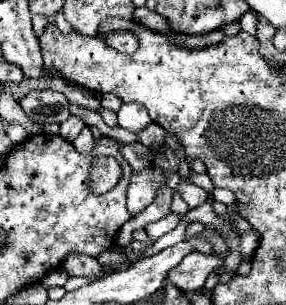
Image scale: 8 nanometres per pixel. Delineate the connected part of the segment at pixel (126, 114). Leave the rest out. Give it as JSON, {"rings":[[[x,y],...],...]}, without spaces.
{"rings":[[[135,102],[123,104],[121,110],[117,112],[117,116],[119,116],[119,126],[129,130],[129,132],[135,132],[135,134],[145,130],[151,124],[147,110],[141,104],[135,104]]]}

